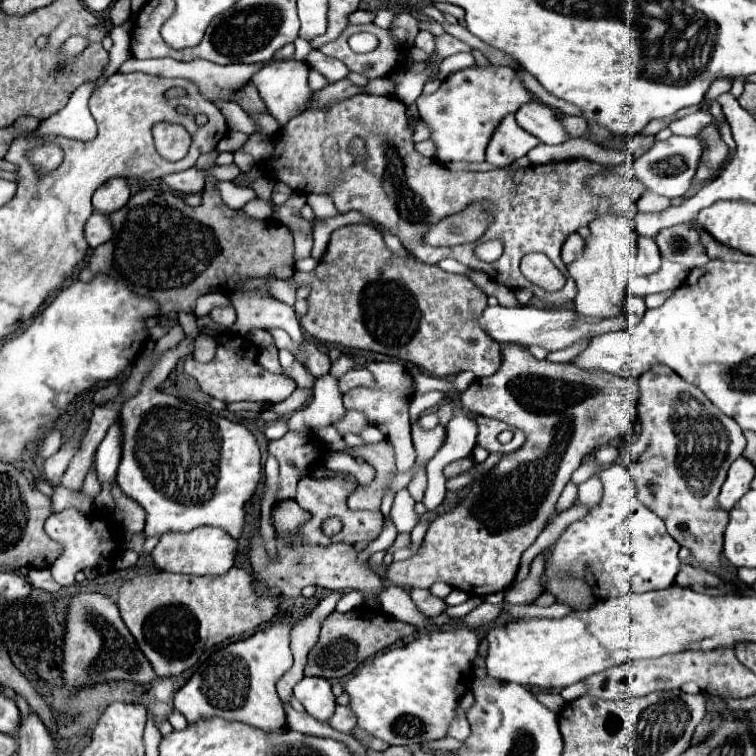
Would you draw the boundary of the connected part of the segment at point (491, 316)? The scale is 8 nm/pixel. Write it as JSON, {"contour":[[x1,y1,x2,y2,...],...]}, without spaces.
{"contour":[[487,306,481,316,477,318,477,326,483,328,483,332,487,332,495,342,499,344,521,344,521,346,533,346,539,344,543,348,547,348,549,352,561,350,571,346,573,342,591,336,591,334,603,334,603,332,611,332,611,330,621,330,621,328,629,328,635,322,639,322,639,318,607,318,601,320,597,324,577,324,575,322,577,312,575,310,545,310,545,308,535,308,535,306,517,306,517,308,505,308,505,306]]}

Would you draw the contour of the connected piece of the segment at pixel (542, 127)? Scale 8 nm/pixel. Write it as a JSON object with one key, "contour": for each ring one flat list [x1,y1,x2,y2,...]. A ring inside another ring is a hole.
{"contour":[[537,100,521,106,519,112,515,114,515,118,517,118,517,124,525,132,533,134,535,138,539,138,545,144,561,144,561,142,569,140,557,114,549,106,541,104]]}

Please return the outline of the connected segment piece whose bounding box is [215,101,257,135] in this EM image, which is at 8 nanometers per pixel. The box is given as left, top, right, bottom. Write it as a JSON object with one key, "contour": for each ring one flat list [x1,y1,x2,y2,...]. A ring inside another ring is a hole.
{"contour":[[215,102,226,119,230,131,241,131,248,135,257,132,254,121,236,102]]}

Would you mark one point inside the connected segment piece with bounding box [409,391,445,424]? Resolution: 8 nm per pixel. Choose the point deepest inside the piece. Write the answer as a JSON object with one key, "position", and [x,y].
{"position":[419,403]}

